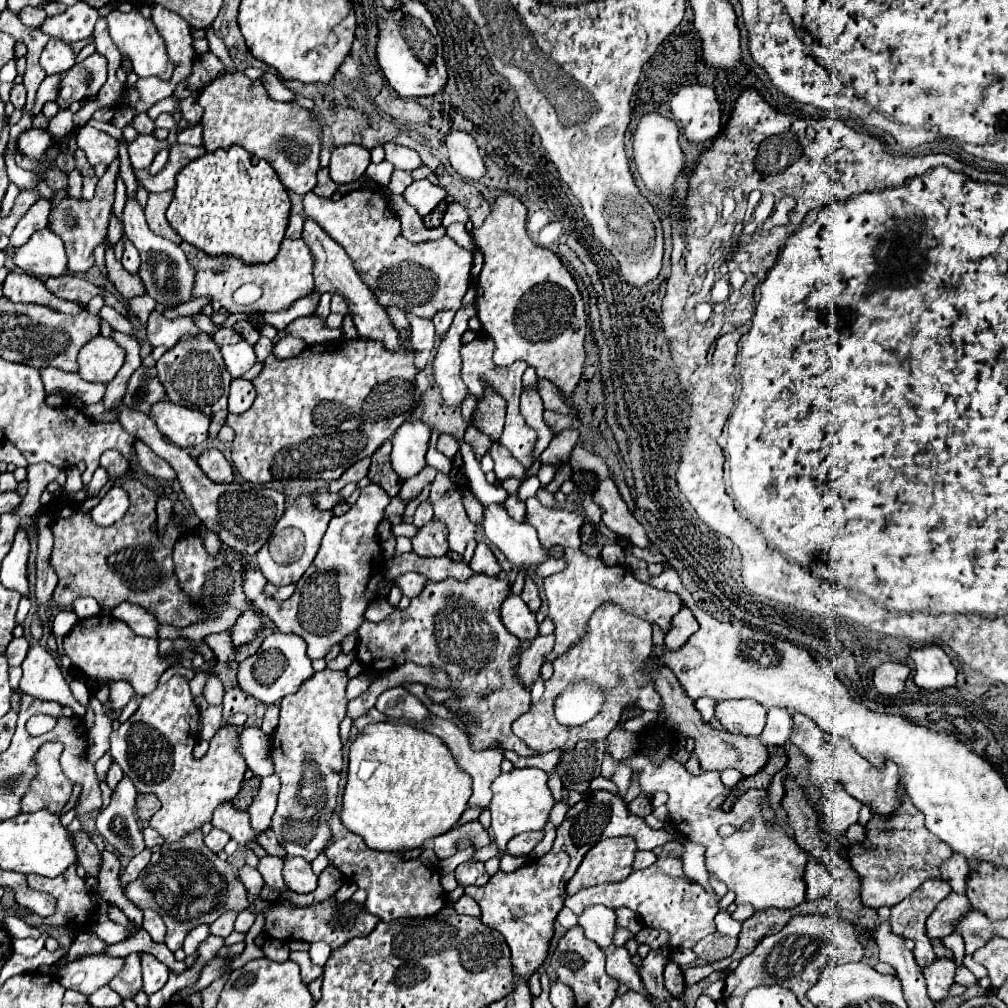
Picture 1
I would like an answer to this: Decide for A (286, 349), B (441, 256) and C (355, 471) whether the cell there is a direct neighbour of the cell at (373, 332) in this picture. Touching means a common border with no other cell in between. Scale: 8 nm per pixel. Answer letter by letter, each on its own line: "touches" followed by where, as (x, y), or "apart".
A: apart
B: touches (351, 260)
C: apart

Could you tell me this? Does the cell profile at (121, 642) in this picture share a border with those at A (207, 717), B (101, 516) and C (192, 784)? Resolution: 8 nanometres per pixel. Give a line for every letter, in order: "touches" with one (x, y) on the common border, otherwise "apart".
A: apart
B: apart
C: touches (149, 692)

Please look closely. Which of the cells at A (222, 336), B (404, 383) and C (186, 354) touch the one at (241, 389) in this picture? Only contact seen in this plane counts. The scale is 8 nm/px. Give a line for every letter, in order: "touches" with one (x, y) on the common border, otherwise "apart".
A: apart
B: touches (250, 405)
C: touches (227, 395)

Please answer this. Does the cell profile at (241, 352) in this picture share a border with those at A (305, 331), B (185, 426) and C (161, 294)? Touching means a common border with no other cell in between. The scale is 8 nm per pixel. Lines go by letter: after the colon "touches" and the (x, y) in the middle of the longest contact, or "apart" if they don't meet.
A: apart
B: apart
C: apart

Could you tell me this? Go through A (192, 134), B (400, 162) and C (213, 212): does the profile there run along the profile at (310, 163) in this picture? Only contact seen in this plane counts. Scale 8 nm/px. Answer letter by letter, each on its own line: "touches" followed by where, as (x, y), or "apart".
A: touches (202, 133)
B: apart
C: touches (256, 158)

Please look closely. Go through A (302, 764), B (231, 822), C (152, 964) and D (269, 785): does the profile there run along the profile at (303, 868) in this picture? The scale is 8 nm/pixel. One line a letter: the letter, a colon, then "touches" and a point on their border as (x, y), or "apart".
A: touches (299, 857)
B: apart
C: apart
D: apart

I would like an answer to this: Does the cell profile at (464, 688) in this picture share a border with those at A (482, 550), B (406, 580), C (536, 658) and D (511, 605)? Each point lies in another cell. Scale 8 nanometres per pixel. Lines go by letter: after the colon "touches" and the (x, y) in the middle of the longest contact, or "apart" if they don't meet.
A: touches (484, 573)
B: touches (420, 591)
C: touches (518, 675)
D: touches (503, 622)

